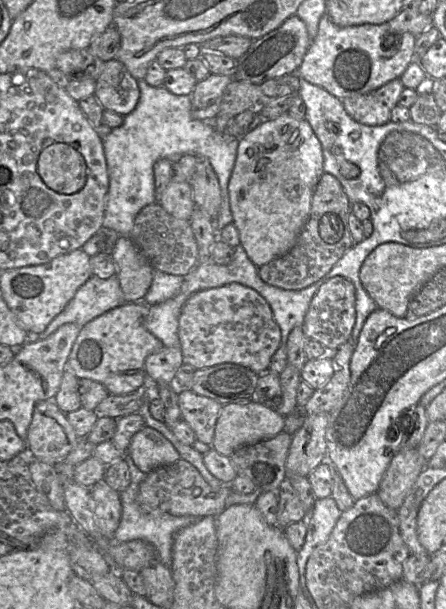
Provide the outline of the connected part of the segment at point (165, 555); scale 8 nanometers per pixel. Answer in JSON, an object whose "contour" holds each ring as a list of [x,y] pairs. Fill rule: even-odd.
{"contour":[[[126,452],[124,459],[127,462],[130,472],[130,484],[120,493],[120,501],[122,505],[121,518],[119,525],[114,533],[113,540],[115,542],[127,542],[131,540],[144,540],[152,544],[158,554],[158,560],[167,568],[171,566],[171,551],[174,537],[181,529],[193,524],[201,517],[195,516],[173,516],[166,512],[148,512],[144,513],[137,503],[137,495],[141,482],[146,478],[147,473],[142,472],[134,463],[131,456]]]}

